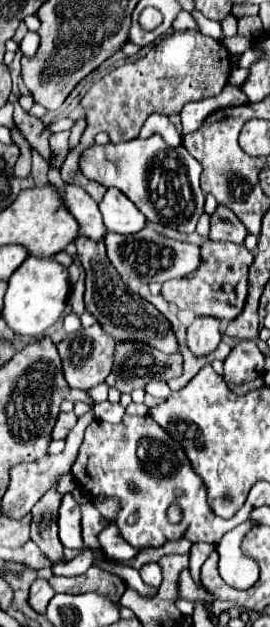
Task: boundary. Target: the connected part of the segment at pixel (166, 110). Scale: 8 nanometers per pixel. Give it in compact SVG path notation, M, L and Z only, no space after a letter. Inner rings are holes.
M175 31L159 45L155 45L145 57L113 69L101 81L93 83L93 87L81 99L87 127L79 145L65 157L61 179L65 183L83 187L95 201L101 201L107 189L103 185L95 185L95 181L87 181L83 177L83 171L79 169L79 157L83 155L83 149L89 149L89 145L95 143L95 135L103 131L109 135L111 143L135 139L143 127L143 121L151 113L163 113L167 117L179 115L185 103L219 95L227 85L229 73L229 51L223 47L221 41L211 39L199 31Z

